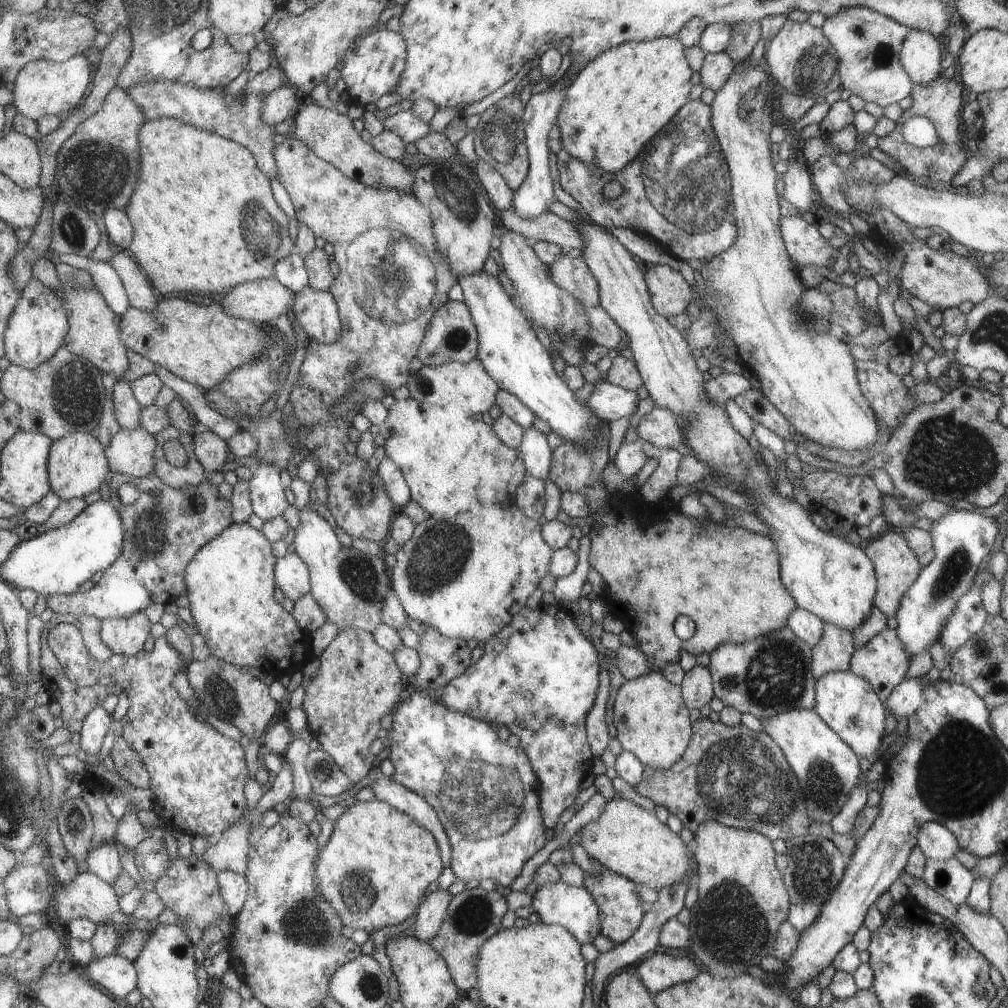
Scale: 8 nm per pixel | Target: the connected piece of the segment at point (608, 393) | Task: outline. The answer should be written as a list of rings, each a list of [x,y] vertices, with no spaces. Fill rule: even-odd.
[[[606,380],[596,384],[587,402],[590,410],[594,410],[594,414],[600,420],[610,423],[633,415],[637,410],[639,399],[636,392],[610,384]]]

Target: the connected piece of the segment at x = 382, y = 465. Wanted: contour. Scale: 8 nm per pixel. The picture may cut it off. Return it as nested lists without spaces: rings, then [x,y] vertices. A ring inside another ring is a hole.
[[[386,455],[380,460],[380,463],[375,465],[386,487],[386,494],[392,499],[396,508],[401,510],[411,500],[411,490],[404,474]]]

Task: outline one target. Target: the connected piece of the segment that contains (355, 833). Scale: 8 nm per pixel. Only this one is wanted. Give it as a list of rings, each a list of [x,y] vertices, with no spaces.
[[[378,798],[350,804],[334,826],[330,839],[320,851],[316,882],[324,898],[339,912],[344,928],[350,932],[360,928],[370,935],[384,926],[404,924],[416,912],[428,886],[442,874],[441,850],[435,836],[422,824],[416,824],[410,814]]]

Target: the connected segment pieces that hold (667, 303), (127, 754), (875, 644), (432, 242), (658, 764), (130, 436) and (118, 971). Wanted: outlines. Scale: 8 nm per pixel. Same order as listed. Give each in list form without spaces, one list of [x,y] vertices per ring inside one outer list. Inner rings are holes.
[[[651,264],[647,272],[647,286],[656,312],[664,318],[682,314],[692,300],[690,286],[668,265]]]
[[[124,735],[116,736],[112,755],[120,770],[120,775],[130,782],[132,787],[144,790],[151,788],[152,778],[150,778],[142,757],[130,746],[130,742]]]
[[[886,627],[885,630],[876,634],[866,644],[855,648],[849,670],[862,678],[868,679],[868,682],[875,687],[879,697],[882,700],[886,700],[891,696],[896,686],[899,686],[906,678],[910,661],[910,654],[904,650],[898,631],[894,628]]]
[[[292,137],[284,139],[280,146],[276,146],[276,164],[279,166],[277,179],[284,185],[290,200],[295,206],[295,217],[299,219],[299,222],[304,222],[304,224],[308,225],[316,237],[320,236],[320,238],[324,238],[325,242],[330,242],[330,244],[334,245],[335,261],[340,268],[340,272],[335,278],[335,282],[332,282],[329,291],[335,296],[336,302],[339,304],[339,314],[344,321],[342,337],[338,341],[332,342],[332,344],[320,344],[316,340],[310,340],[304,362],[302,362],[298,374],[297,385],[306,386],[306,388],[312,387],[316,392],[320,392],[323,404],[328,407],[334,406],[338,400],[342,400],[352,390],[352,384],[356,384],[356,381],[364,380],[364,378],[380,382],[386,388],[387,393],[392,393],[403,384],[407,384],[408,378],[412,376],[412,362],[416,362],[416,357],[418,358],[416,354],[419,353],[420,345],[423,344],[424,337],[427,336],[432,317],[447,304],[449,301],[448,292],[458,280],[452,274],[452,270],[450,270],[450,266],[446,262],[446,256],[436,250],[436,238],[434,232],[432,232],[431,211],[414,196],[413,192],[406,194],[406,192],[392,190],[392,188],[390,190],[380,190],[380,188],[366,186],[362,182],[356,182],[356,180],[348,178],[338,168],[328,164],[323,158],[312,152],[311,147]]]
[[[658,670],[626,680],[618,689],[612,710],[617,739],[623,750],[636,754],[645,766],[660,770],[678,762],[687,750],[692,734],[688,707],[682,702],[682,695],[682,686],[668,682]]]
[[[142,428],[122,429],[107,448],[114,473],[146,477],[155,473],[156,438]]]
[[[119,954],[93,958],[83,966],[90,980],[103,987],[122,1002],[138,984],[138,973],[133,960]]]

